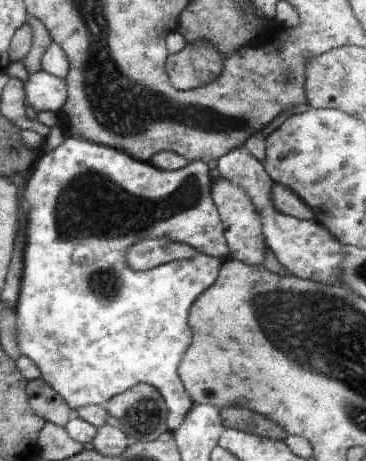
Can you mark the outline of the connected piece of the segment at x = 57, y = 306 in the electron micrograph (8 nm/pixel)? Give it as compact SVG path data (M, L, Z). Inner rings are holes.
M77 136L66 137L61 148L45 153L47 156L27 179L31 226L23 296L17 310L23 354L39 364L44 379L67 399L75 413L89 405L102 405L139 382L159 386L170 406L170 428L176 432L195 405L177 374L191 344L187 314L199 294L217 280L224 264L219 258L230 254L221 215L212 198L209 170L205 161L193 161L184 169L165 172L127 152ZM187 196L193 200L189 206ZM187 216L193 220L189 226Z

